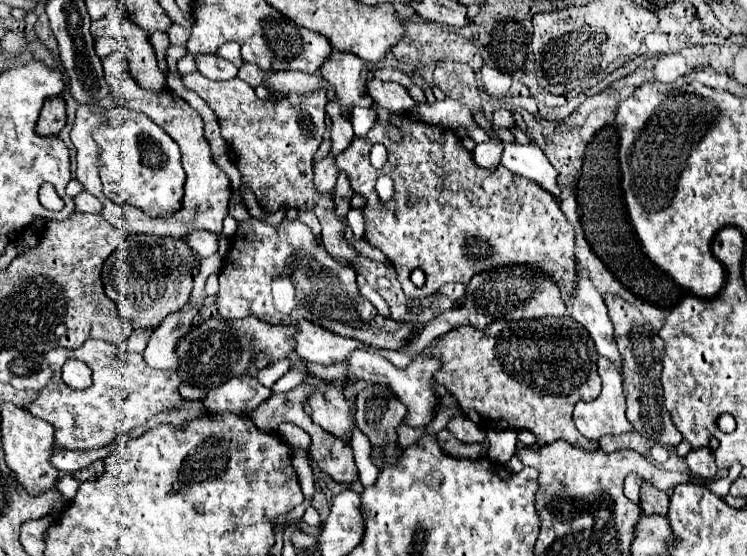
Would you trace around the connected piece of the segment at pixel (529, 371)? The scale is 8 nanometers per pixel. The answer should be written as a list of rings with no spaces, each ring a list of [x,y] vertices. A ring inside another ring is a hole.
[[[573,318],[495,320],[483,330],[459,326],[423,354],[441,358],[443,368],[435,382],[443,384],[457,398],[461,412],[485,432],[531,430],[541,444],[563,438],[577,448],[599,450],[599,444],[583,438],[573,424],[573,406],[579,400],[591,402],[601,392],[593,340]]]

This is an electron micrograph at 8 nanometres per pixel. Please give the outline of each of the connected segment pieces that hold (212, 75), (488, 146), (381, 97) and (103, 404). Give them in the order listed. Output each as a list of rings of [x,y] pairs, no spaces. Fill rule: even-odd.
[[[197,54],[197,66],[199,72],[209,80],[231,80],[237,78],[237,68],[219,56],[211,54]]]
[[[493,136],[489,142],[483,142],[483,144],[477,144],[475,150],[473,150],[473,162],[485,170],[495,170],[501,160],[501,150],[503,150],[503,144],[497,136]]]
[[[373,78],[367,82],[367,92],[375,104],[387,108],[389,112],[409,112],[415,106],[413,98],[397,82],[381,82]]]
[[[87,340],[79,348],[51,348],[51,352],[45,352],[43,358],[53,370],[53,378],[47,382],[47,388],[39,392],[39,398],[29,404],[29,412],[37,418],[43,418],[55,426],[55,444],[61,448],[69,450],[89,450],[89,448],[101,448],[109,442],[113,442],[117,436],[129,432],[135,426],[145,424],[151,416],[163,410],[173,410],[181,406],[185,400],[179,396],[177,386],[181,384],[177,372],[163,372],[163,370],[153,370],[143,362],[141,354],[129,354],[123,348],[117,348],[113,344],[105,344],[103,340]],[[67,360],[81,360],[93,370],[93,386],[87,390],[73,390],[61,380],[61,366]]]

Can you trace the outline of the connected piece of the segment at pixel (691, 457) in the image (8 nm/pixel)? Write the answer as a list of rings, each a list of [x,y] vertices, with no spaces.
[[[711,448],[691,450],[691,452],[685,456],[685,462],[687,462],[689,470],[691,470],[693,474],[701,476],[703,480],[711,480],[711,478],[715,478],[715,474],[717,474],[717,466],[715,466],[715,458],[713,458]]]

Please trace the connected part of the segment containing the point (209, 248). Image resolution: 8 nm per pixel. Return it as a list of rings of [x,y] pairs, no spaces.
[[[195,230],[187,236],[187,242],[189,246],[201,256],[201,258],[207,258],[207,256],[213,256],[217,254],[217,240],[219,236],[217,234],[211,234],[207,230]]]

